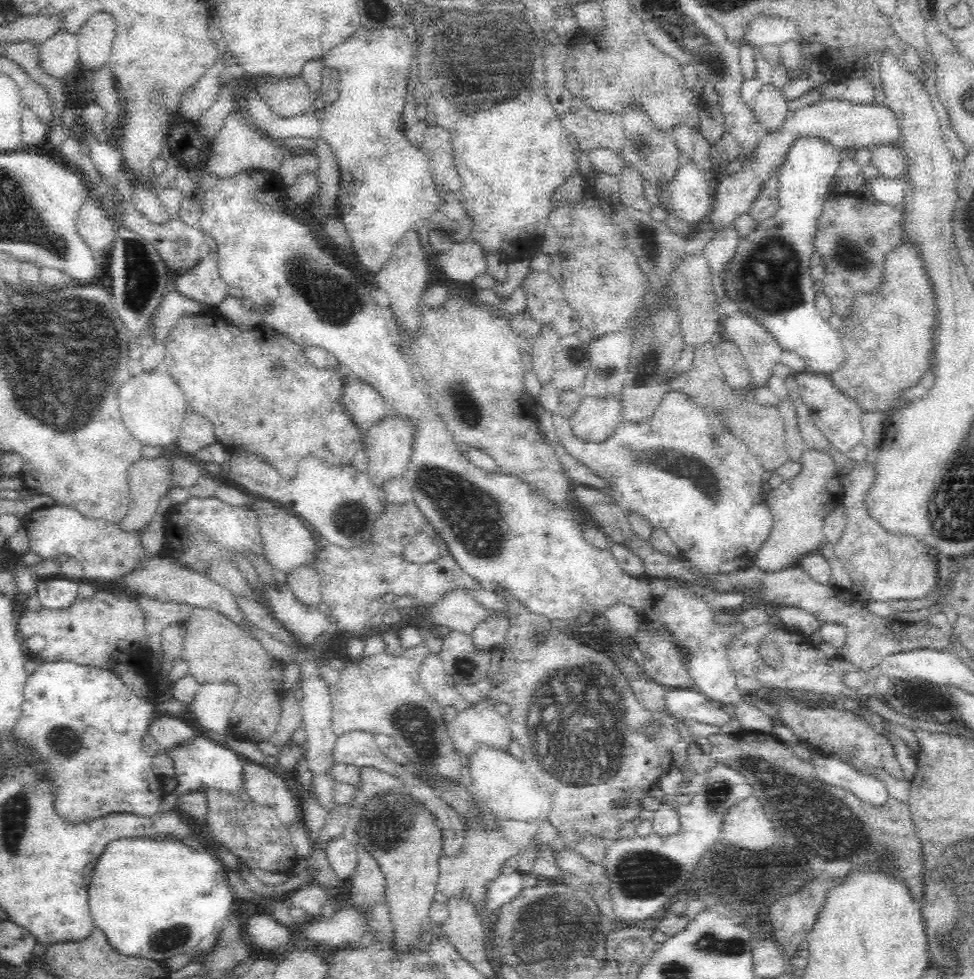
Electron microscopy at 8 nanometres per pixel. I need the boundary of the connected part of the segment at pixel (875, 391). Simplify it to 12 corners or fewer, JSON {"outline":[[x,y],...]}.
{"outline":[[916,252],[854,294],[828,382],[892,416],[934,368],[936,308]]}

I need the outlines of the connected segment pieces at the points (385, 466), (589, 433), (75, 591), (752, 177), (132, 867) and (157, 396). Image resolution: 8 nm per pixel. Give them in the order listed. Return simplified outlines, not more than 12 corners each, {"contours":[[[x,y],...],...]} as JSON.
{"contours":[[[396,416],[364,434],[370,486],[406,472],[412,428]],[[584,398],[574,436],[606,442],[622,422],[618,398]],[[40,580],[42,608],[66,612],[80,600],[74,580]],[[828,102],[794,110],[742,168],[714,178],[718,228],[750,212],[796,140],[852,152],[898,144],[884,106]],[[118,840],[90,914],[118,952],[200,954],[234,894],[212,854]],[[164,368],[120,388],[124,426],[140,444],[178,444],[186,408]]]}

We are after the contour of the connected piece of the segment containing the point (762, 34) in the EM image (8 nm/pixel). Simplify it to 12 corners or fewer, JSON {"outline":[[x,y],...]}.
{"outline":[[750,18],[742,42],[778,46],[800,42],[788,18]]}

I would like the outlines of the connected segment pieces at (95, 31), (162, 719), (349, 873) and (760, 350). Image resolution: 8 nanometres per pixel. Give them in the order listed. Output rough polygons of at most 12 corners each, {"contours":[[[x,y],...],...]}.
{"contours":[[[92,16],[78,32],[82,68],[108,64],[116,24]],[[182,716],[150,718],[148,732],[162,752],[194,736]],[[342,838],[328,844],[338,882],[348,884],[360,866],[358,848]],[[742,314],[722,334],[742,350],[752,384],[770,388],[784,354],[762,326]]]}

